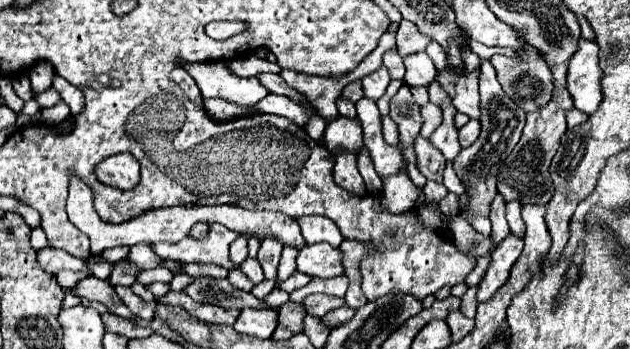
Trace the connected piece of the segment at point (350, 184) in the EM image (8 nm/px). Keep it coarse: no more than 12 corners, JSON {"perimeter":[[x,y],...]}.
{"perimeter":[[334,151],[333,177],[340,187],[364,195],[357,155]]}

